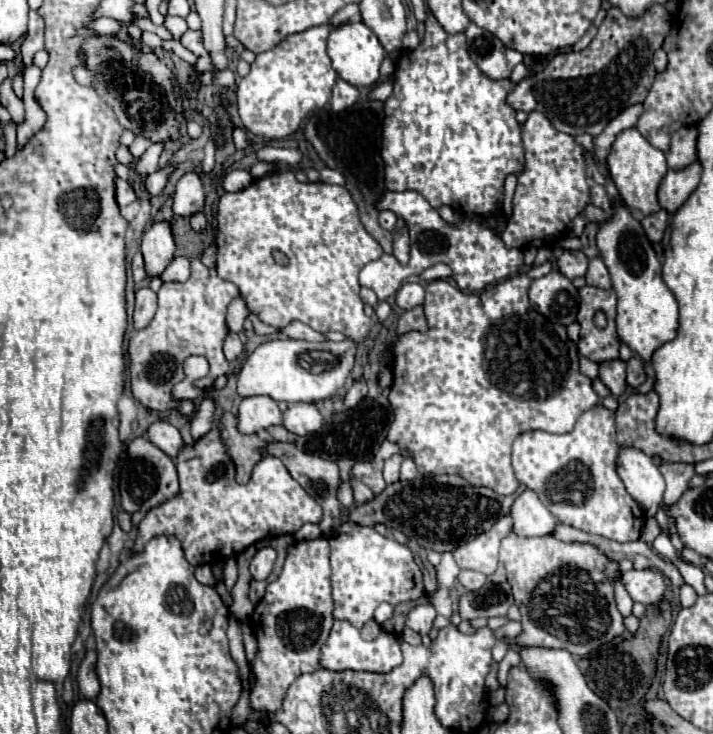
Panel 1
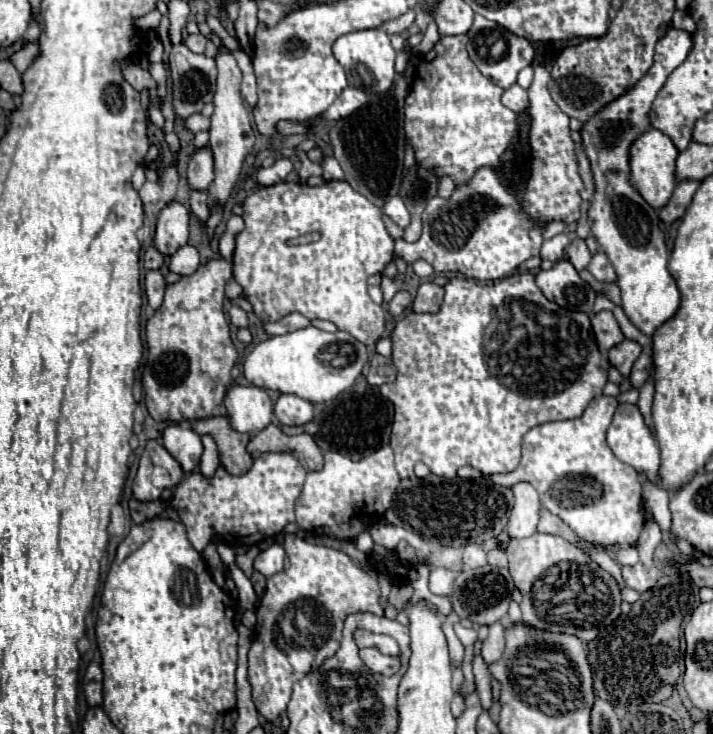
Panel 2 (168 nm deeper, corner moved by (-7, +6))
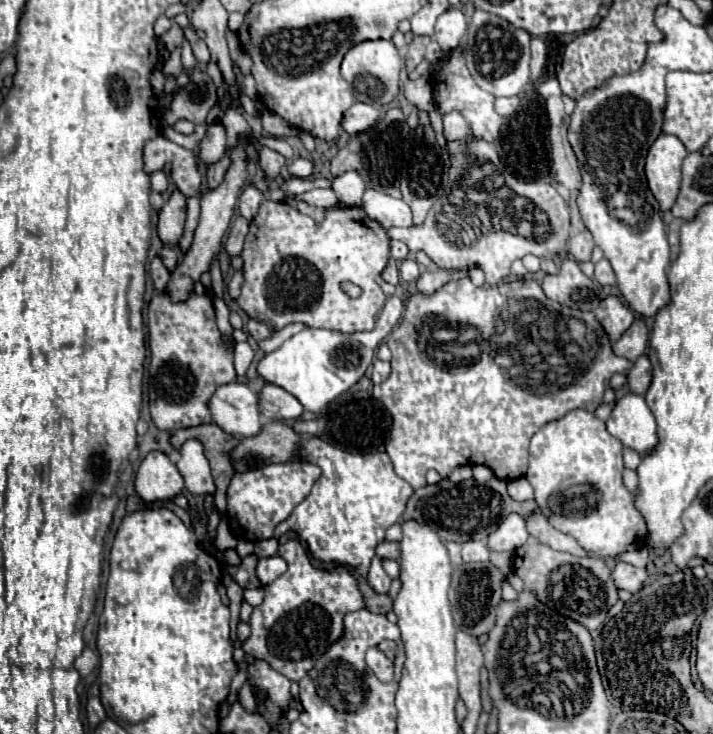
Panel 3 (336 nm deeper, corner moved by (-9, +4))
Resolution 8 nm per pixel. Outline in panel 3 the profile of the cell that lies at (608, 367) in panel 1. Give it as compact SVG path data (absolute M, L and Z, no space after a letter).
M635 319L633 325L621 335L619 341L613 343L613 353L619 357L625 357L629 361L635 361L639 355L645 353L649 341L649 329L643 319Z

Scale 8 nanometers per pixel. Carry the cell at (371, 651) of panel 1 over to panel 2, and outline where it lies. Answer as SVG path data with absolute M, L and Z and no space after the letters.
M367 647L367 649L361 649L359 651L363 663L375 671L375 673L383 673L383 675L393 675L399 671L401 667L401 659L395 657L395 655L385 655L381 653L377 647Z

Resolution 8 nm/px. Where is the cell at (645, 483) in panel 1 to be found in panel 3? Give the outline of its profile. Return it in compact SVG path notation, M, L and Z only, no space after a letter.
M623 395L607 419L607 431L641 455L649 453L657 445L655 417L649 411L643 395Z

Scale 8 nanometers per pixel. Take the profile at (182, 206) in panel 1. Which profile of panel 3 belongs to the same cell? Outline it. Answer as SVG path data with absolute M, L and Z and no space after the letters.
M211 123L207 127L207 135L201 141L201 151L199 157L205 163L215 163L219 161L227 151L227 135L225 135L225 125L223 123Z

